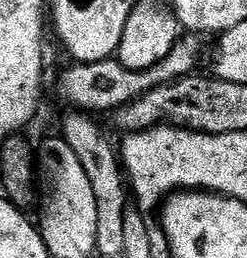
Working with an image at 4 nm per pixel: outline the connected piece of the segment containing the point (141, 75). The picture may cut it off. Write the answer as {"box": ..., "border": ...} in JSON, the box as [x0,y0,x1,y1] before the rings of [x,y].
{"box":[59,34,203,114],"border":[[[187,34],[180,38],[173,46],[173,50],[169,50],[169,54],[165,58],[161,58],[161,62],[157,62],[157,66],[149,66],[149,70],[129,70],[124,64],[119,63],[118,59],[98,60],[97,62],[89,62],[81,64],[72,63],[72,68],[67,68],[63,72],[63,77],[59,80],[59,96],[65,103],[74,105],[76,109],[84,110],[89,114],[100,114],[99,112],[114,113],[120,108],[124,108],[129,102],[141,98],[149,90],[159,88],[163,84],[170,84],[172,80],[180,80],[183,76],[192,75],[196,71],[195,68],[199,64],[199,55],[203,52],[203,44],[198,35]]]}

